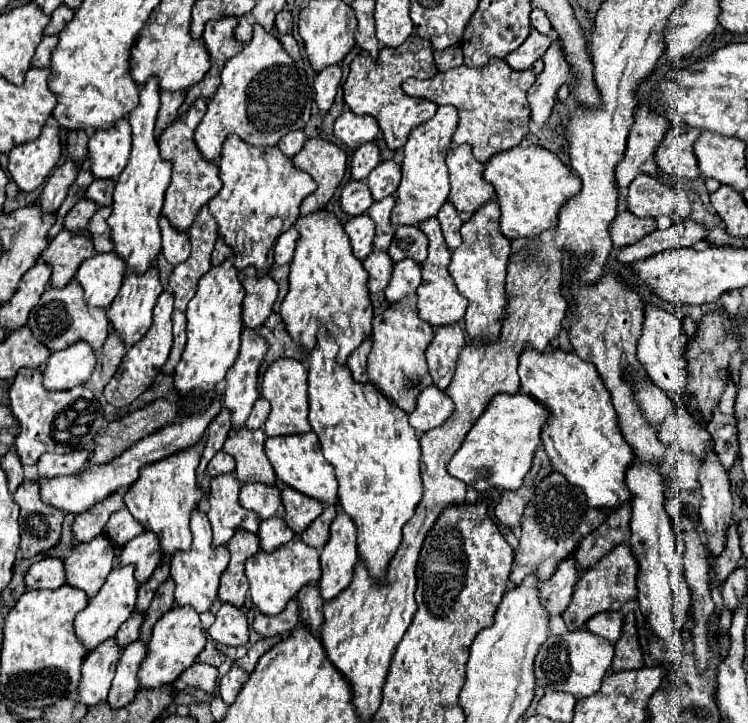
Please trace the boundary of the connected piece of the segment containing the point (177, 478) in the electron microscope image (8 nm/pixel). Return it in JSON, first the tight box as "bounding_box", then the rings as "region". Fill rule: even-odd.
{"bounding_box":[124,409,230,563],"region":[[[222,409],[216,415],[216,419],[210,423],[210,427],[206,429],[204,441],[196,443],[194,447],[190,447],[182,453],[174,453],[172,457],[166,457],[166,459],[158,461],[156,465],[146,465],[140,471],[138,481],[124,495],[124,503],[126,503],[128,511],[134,515],[134,519],[138,519],[138,523],[142,523],[146,531],[152,531],[158,537],[158,543],[162,549],[162,561],[166,561],[166,563],[172,559],[174,553],[190,549],[190,543],[192,543],[192,535],[188,529],[190,513],[202,501],[202,491],[204,491],[204,495],[210,493],[210,479],[206,477],[206,465],[222,449],[222,445],[228,437],[228,431],[230,431],[230,413],[226,413],[226,409]],[[200,455],[202,455],[202,459],[200,459]],[[196,469],[198,469],[198,485],[196,485]]]}

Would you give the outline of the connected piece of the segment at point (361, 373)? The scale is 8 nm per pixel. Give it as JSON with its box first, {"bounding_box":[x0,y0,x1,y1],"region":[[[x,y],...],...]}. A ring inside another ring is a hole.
{"bounding_box":[348,339,372,383],"region":[[[366,339],[350,357],[348,357],[348,369],[354,377],[354,381],[358,383],[368,383],[368,373],[366,373],[366,359],[368,359],[368,353],[370,353],[370,347],[372,347],[372,341]]]}

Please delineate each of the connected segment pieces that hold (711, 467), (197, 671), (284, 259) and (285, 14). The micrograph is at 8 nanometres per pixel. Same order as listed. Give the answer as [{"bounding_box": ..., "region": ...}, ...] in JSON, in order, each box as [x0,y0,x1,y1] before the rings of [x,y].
[{"bounding_box":[700,453,732,557],"region":[[[706,453],[700,467],[700,523],[706,533],[708,549],[718,557],[726,547],[726,533],[732,523],[732,495],[730,495],[730,477],[728,469],[722,467],[716,453]]]},{"bounding_box":[180,663,218,693],"region":[[[196,663],[190,669],[186,669],[180,677],[186,685],[202,689],[206,693],[216,693],[216,679],[218,679],[218,669],[212,665]]]},{"bounding_box":[274,227,298,265],"region":[[[292,227],[288,231],[284,231],[278,241],[276,241],[276,247],[274,247],[274,263],[276,265],[286,265],[292,261],[292,255],[294,255],[294,249],[296,249],[296,241],[298,241],[298,231]]]},{"bounding_box":[276,11,292,33],"region":[[[280,11],[278,15],[276,15],[276,31],[278,33],[290,33],[292,31],[292,15],[290,15],[290,11]]]}]

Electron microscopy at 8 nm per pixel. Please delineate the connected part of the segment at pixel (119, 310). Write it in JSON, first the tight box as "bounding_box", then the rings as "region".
{"bounding_box":[106,267,162,349],"region":[[[156,267],[148,269],[144,275],[128,273],[124,277],[122,289],[114,297],[114,301],[110,303],[110,307],[106,311],[106,317],[108,317],[114,333],[118,333],[120,341],[126,345],[126,349],[132,347],[132,345],[136,345],[142,339],[142,335],[150,329],[150,325],[152,325],[152,309],[154,309],[156,299],[158,299],[160,293],[162,293],[162,285],[160,285],[158,269]]]}

